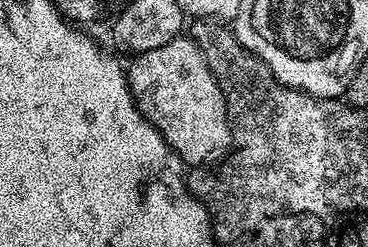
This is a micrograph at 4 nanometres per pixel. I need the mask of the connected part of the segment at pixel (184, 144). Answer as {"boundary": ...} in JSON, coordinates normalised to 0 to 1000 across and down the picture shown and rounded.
{"boundary":[[[486,142],[467,174],[372,219],[361,243],[353,279],[348,263],[348,324],[364,417],[391,482],[427,514],[497,672],[557,672],[579,619],[601,623],[625,587],[609,385],[530,166]]]}

